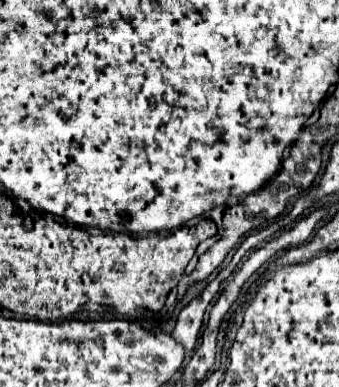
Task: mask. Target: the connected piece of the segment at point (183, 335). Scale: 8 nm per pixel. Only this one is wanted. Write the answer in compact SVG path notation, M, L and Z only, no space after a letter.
M241 247L241 249L235 253L235 257L233 257L233 261L229 263L229 267L227 267L227 269L221 269L219 275L205 287L205 291L203 291L201 295L197 295L193 301L189 301L189 303L179 311L179 319L177 319L177 325L175 325L173 335L175 335L175 339L185 347L185 351L191 351L191 349L195 347L199 329L201 329L201 325L203 325L203 315L205 315L207 305L211 303L213 295L219 291L221 281L227 279L229 273L235 269L235 265L237 265L239 259L243 257L243 253L245 253L245 247Z

